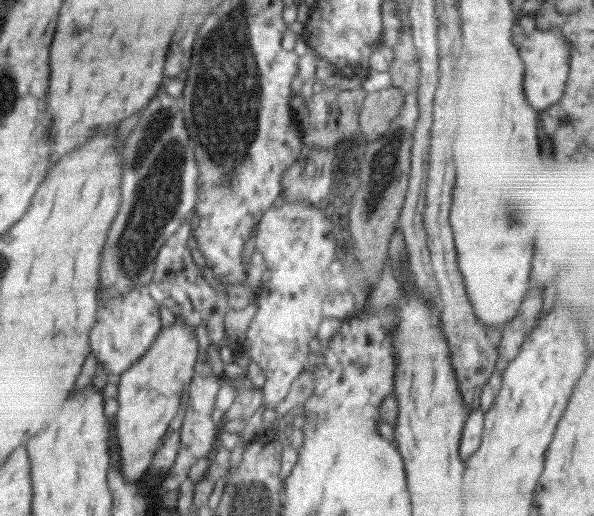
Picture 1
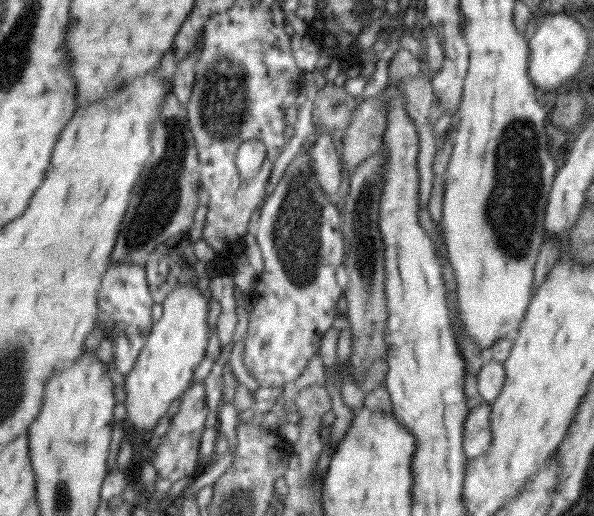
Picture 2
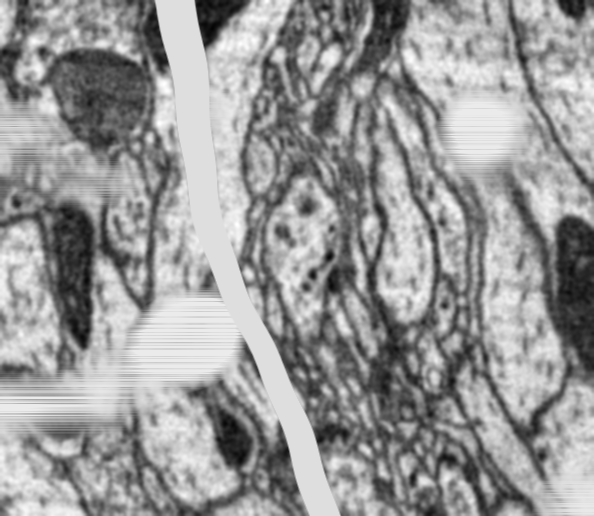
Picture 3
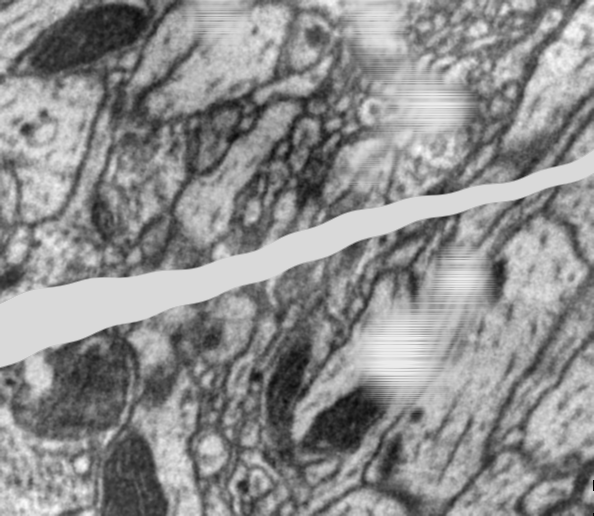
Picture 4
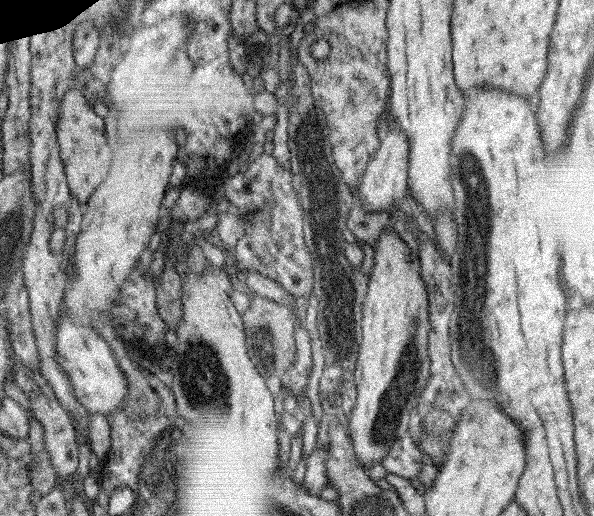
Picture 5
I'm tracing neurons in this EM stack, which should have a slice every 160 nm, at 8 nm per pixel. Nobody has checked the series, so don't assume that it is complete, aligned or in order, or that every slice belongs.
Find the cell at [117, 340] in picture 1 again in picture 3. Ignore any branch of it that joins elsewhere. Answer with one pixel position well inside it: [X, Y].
[433, 192]

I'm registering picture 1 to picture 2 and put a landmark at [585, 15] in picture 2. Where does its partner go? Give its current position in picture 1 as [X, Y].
[585, 15]

